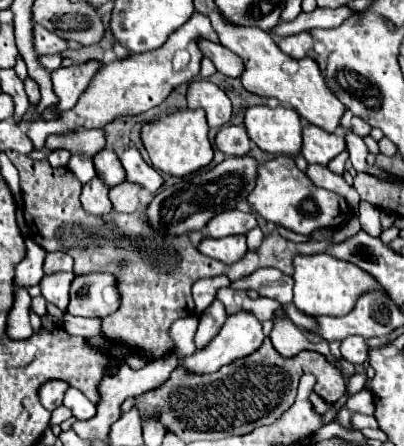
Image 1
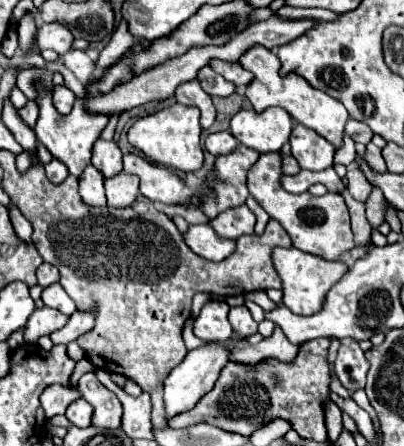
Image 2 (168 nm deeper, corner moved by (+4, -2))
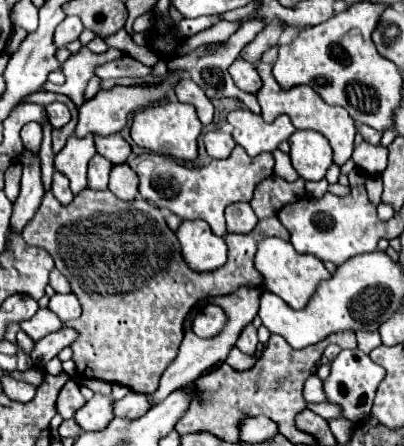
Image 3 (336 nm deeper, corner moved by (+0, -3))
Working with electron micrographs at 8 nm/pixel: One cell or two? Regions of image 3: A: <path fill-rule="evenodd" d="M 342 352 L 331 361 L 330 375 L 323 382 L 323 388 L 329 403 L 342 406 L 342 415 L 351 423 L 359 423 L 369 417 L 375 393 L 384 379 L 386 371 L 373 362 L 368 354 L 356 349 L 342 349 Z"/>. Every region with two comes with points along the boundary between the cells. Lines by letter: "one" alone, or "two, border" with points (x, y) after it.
A: one

